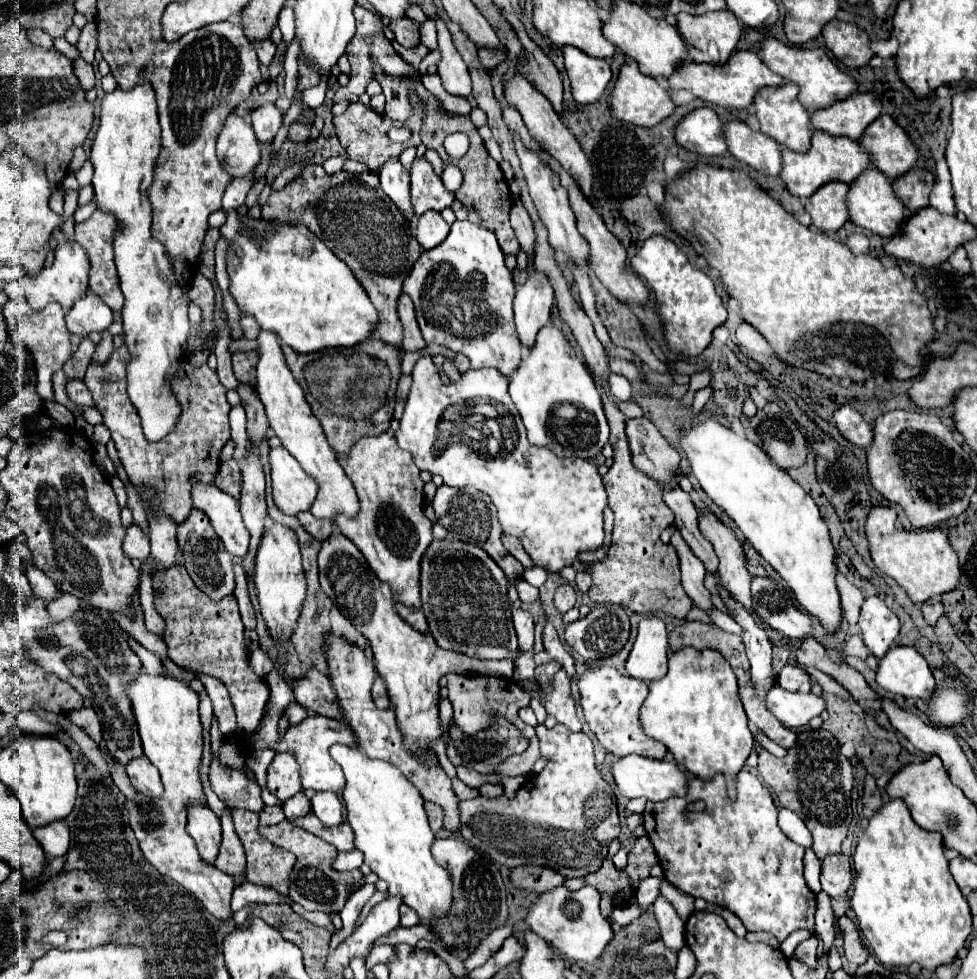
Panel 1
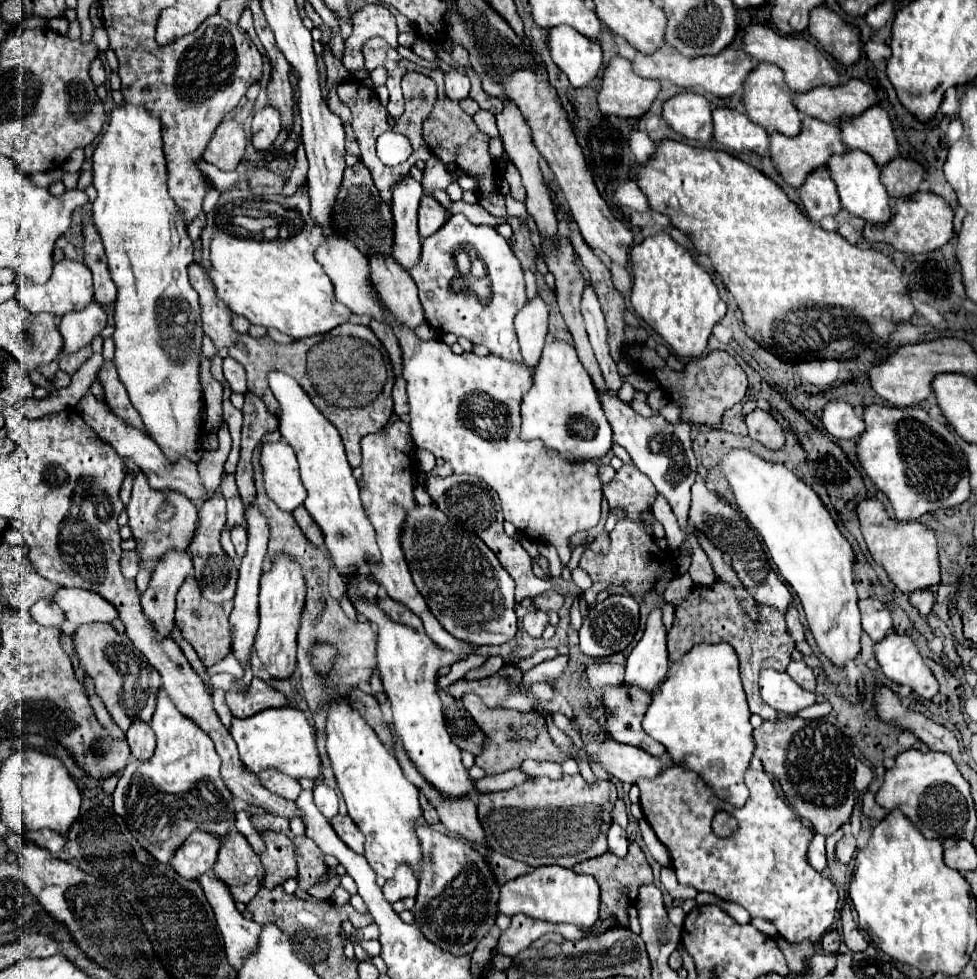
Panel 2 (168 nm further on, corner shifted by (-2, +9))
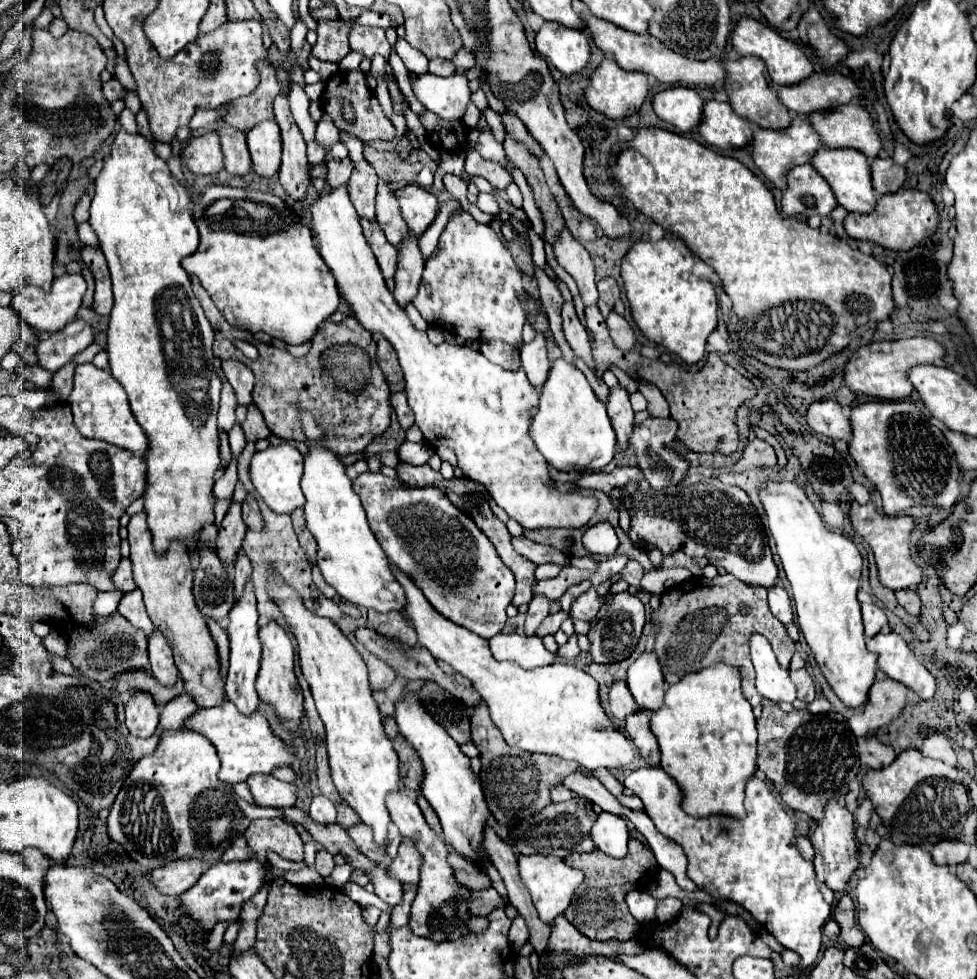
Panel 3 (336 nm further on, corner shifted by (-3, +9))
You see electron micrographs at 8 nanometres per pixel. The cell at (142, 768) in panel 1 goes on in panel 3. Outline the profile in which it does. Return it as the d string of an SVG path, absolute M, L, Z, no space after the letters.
M136 695L136 699L126 701L126 727L140 739L148 739L156 733L158 715L158 707L148 695Z

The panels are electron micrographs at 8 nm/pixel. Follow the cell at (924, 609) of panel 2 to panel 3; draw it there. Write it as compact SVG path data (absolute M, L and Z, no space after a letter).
M900 589L900 591L896 591L896 599L910 615L920 615L922 601L920 601L920 595L916 589Z

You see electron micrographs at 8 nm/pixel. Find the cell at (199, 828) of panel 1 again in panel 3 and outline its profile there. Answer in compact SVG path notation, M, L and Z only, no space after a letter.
M188 857L188 859L176 859L150 871L150 877L160 893L182 895L200 879L202 873L204 873L204 861Z

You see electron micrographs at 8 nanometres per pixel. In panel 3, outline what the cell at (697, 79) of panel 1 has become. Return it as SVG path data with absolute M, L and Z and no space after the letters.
M586 13L582 17L586 21L586 27L592 31L596 47L602 49L604 53L612 53L616 63L624 71L642 71L642 73L654 75L660 83L686 85L686 87L714 87L714 85L722 85L726 81L726 69L718 59L708 59L708 61L686 59L682 55L676 55L668 47L664 47L664 43L660 43L652 35L636 35L636 33L624 31L624 29L620 29L608 21L602 21L590 13Z

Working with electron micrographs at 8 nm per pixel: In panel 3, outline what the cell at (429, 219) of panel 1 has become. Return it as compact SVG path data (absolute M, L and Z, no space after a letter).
M420 187L396 189L396 197L408 229L420 237L436 219L438 199L430 191Z

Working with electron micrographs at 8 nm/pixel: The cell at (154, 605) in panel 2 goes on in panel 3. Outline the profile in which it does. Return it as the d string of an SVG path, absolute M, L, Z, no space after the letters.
M154 627L154 633L148 637L148 655L156 679L160 679L160 683L176 683L178 669L172 659L172 649L158 627Z

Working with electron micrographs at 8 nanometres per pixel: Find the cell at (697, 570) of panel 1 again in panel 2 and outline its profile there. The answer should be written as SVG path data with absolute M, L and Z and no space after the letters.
M597 391L597 399L605 411L605 417L613 429L613 441L627 449L631 455L635 467L645 473L655 489L665 495L665 499L671 503L673 513L679 519L681 527L687 527L687 513L689 513L689 489L697 477L697 459L691 449L691 427L687 423L669 423L659 413L645 419L637 415L627 403L623 403L619 397L609 395L607 391Z

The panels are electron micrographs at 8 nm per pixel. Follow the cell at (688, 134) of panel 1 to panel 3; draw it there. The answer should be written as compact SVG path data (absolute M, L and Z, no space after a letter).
M670 87L654 95L652 99L654 113L676 127L680 133L696 129L704 115L704 99L688 87Z

